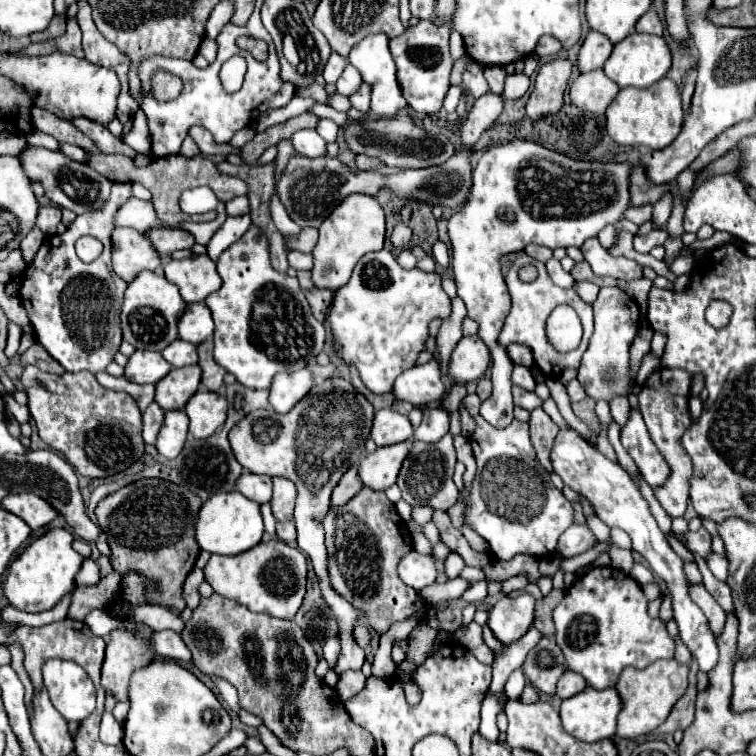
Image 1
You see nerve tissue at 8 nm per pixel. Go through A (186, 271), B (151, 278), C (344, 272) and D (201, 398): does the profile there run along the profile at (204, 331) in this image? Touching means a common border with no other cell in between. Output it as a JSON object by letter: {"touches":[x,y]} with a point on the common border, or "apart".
{"A":{"touches":[195,302]},"B":{"touches":[178,321]},"C":"apart","D":"apart"}

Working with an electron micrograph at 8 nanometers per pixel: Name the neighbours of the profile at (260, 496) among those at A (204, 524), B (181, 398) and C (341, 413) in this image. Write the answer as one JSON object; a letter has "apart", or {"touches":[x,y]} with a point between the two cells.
{"A":{"touches":[248,497]},"B":"apart","C":{"touches":[257,473]}}

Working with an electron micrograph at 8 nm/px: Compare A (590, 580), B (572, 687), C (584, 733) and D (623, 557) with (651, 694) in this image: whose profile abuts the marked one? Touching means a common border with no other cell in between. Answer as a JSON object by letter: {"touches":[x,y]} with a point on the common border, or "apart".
{"A":{"touches":[640,668]},"B":"apart","C":{"touches":[621,708]},"D":"apart"}

